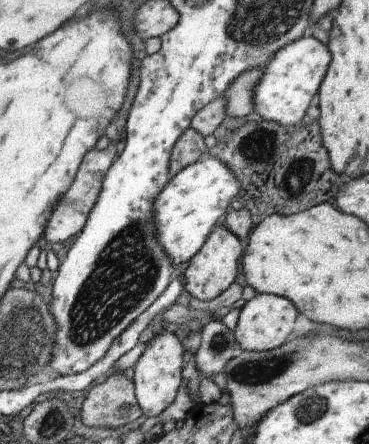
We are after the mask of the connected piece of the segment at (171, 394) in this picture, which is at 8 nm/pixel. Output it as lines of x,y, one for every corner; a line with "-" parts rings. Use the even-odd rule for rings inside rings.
164,331
152,337
150,346
146,348
135,368
135,383
139,402
146,416
154,417
164,414
180,394
180,388
184,384
184,364
186,364
186,348
182,340
176,336
176,332

